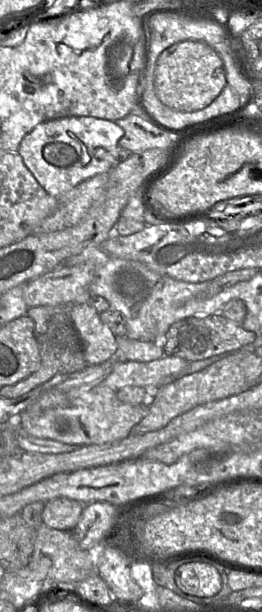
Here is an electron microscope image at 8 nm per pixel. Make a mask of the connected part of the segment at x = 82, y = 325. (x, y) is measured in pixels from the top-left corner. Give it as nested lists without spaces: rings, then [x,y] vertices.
[[[88,303],[70,305],[71,317],[84,347],[88,364],[104,363],[117,355],[117,337]]]

